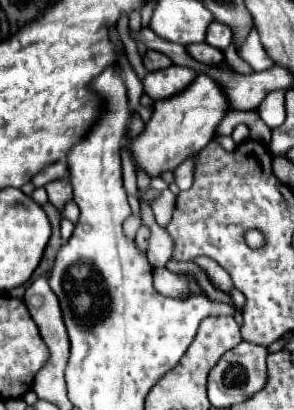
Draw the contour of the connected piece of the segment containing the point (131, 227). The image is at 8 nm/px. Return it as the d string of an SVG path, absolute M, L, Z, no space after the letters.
M131 214L123 223L123 229L129 239L135 239L137 230L141 226L141 215Z

